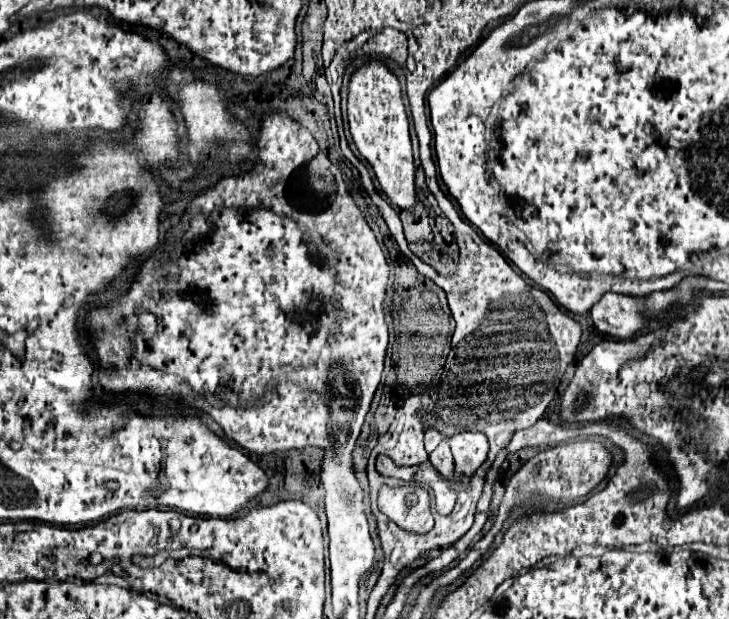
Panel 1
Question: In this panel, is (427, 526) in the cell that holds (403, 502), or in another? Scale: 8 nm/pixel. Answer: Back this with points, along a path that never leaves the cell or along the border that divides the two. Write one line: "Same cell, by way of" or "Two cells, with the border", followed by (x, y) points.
Same cell, by way of (404, 524)

